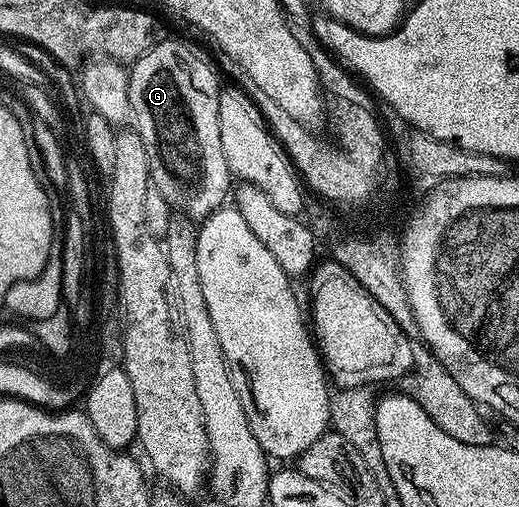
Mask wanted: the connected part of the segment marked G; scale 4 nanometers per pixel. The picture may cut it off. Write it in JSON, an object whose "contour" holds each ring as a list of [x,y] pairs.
{"contour":[[[156,40],[151,48],[130,66],[129,103],[134,132],[139,134],[145,155],[149,155],[151,184],[164,196],[170,208],[183,213],[193,223],[202,223],[211,213],[224,208],[233,189],[233,174],[225,163],[225,151],[221,151],[221,127],[219,126],[219,90],[221,82],[211,65],[198,57],[187,45],[179,41]]]}

